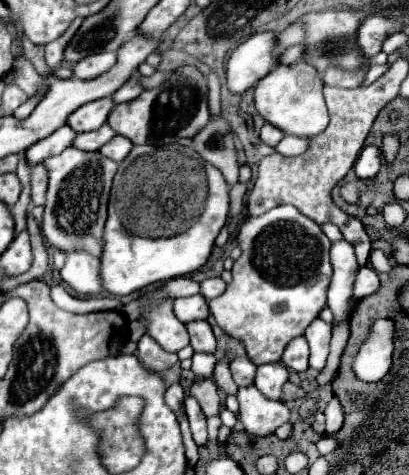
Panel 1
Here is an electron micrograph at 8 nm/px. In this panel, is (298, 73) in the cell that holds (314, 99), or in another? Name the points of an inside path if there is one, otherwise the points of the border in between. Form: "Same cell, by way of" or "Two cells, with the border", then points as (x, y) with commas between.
Same cell, by way of (304, 89)

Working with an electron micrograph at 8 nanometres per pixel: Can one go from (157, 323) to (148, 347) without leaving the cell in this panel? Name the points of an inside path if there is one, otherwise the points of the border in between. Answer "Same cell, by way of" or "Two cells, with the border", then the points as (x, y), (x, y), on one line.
Two cells, with the border (147, 335), (154, 338), (166, 352), (177, 353)

